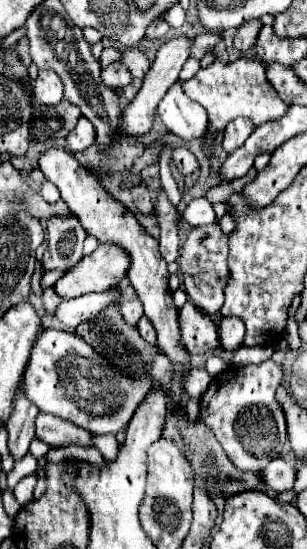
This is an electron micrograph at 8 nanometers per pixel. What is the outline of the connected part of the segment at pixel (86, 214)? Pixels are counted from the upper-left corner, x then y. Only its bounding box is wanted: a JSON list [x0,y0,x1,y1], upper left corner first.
[37,148,191,410]

